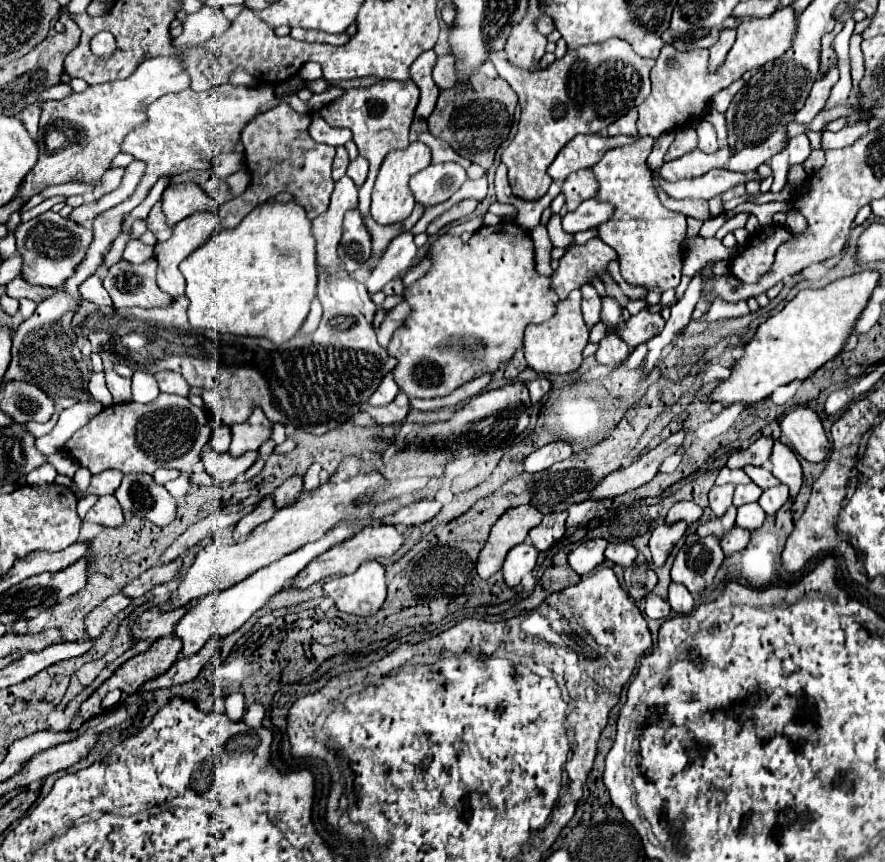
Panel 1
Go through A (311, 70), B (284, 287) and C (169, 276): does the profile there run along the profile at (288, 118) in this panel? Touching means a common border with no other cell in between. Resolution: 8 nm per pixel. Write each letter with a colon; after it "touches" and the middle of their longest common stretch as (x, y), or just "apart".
A: apart
B: touches (243, 218)
C: touches (218, 222)

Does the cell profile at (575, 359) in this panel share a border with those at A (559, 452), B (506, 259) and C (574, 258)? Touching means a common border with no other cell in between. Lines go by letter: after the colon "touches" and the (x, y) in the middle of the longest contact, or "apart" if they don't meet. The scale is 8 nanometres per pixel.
A: apart
B: touches (538, 323)
C: touches (570, 293)

